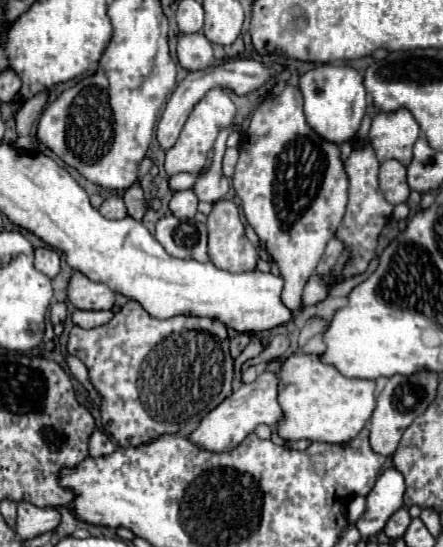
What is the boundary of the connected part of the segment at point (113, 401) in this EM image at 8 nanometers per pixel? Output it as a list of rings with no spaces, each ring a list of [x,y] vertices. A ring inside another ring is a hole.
[[[127,301],[105,325],[93,329],[83,329],[75,325],[69,333],[67,351],[87,365],[91,383],[103,397],[103,429],[121,447],[149,445],[151,441],[155,441],[155,437],[161,435],[189,435],[211,409],[215,409],[231,395],[233,359],[229,355],[227,329],[219,321],[207,317],[179,315],[161,321],[153,319],[137,301]]]

